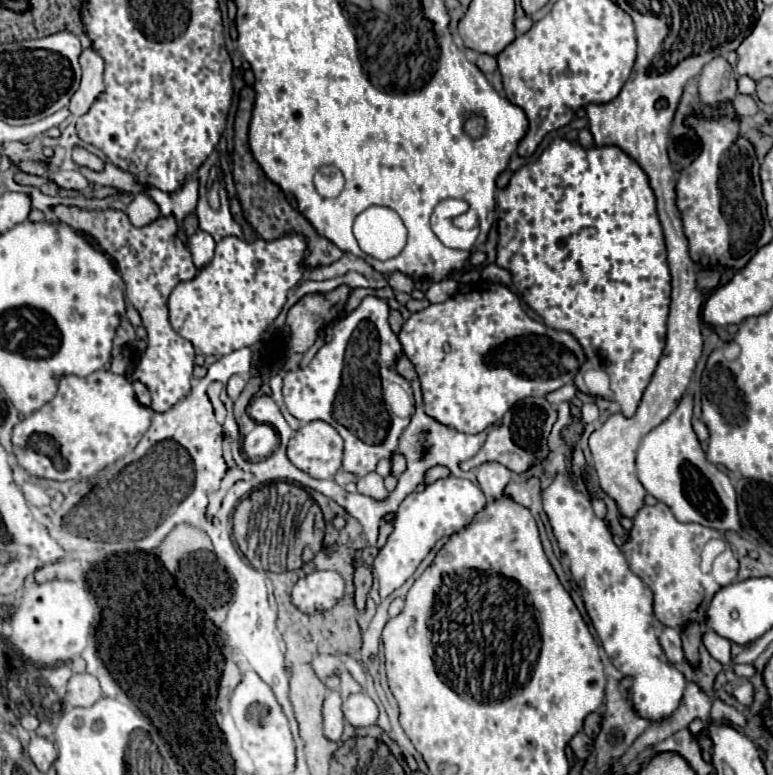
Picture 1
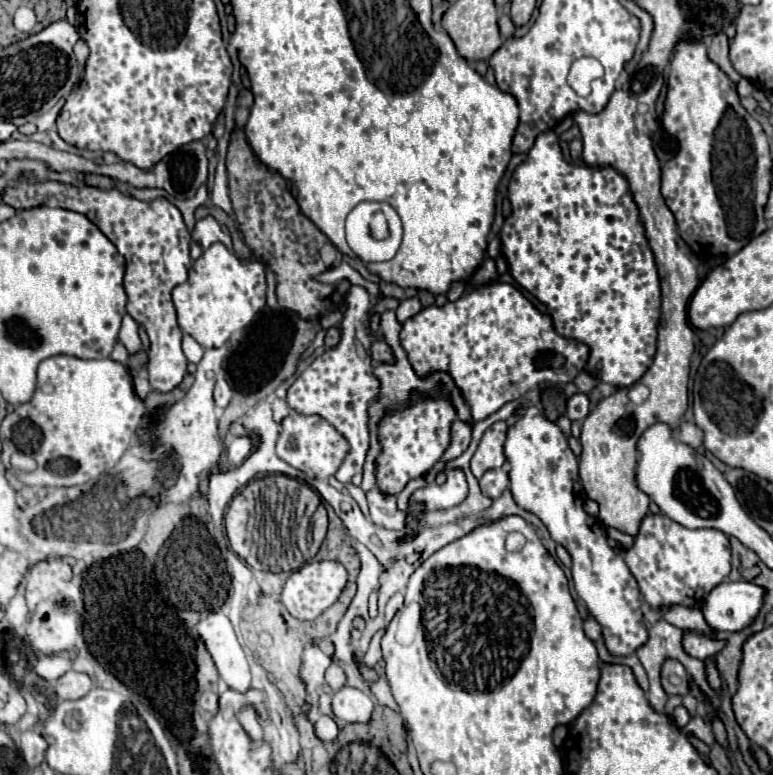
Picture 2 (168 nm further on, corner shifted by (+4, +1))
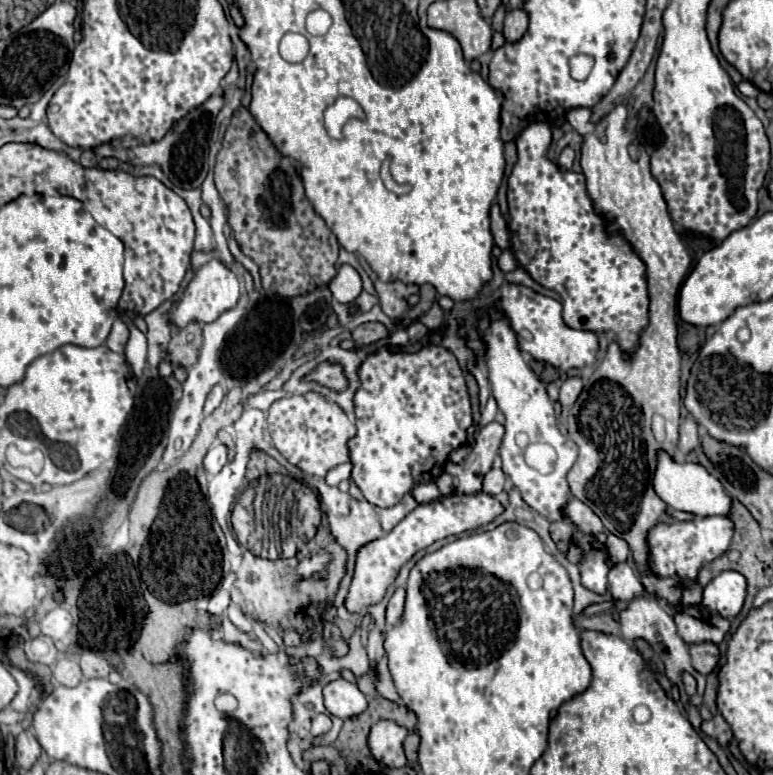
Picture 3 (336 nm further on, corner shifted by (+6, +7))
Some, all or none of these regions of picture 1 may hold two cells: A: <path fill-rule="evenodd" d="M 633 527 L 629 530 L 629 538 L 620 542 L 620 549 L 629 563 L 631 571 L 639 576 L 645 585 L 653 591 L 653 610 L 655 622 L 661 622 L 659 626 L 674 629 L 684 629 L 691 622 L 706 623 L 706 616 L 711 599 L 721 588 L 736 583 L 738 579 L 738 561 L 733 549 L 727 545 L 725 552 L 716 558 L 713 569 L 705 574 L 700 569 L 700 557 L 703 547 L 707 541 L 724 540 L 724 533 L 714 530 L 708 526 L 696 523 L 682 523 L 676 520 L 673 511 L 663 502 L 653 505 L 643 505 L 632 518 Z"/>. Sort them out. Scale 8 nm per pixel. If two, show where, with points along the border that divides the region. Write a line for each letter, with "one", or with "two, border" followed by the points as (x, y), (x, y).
A: one

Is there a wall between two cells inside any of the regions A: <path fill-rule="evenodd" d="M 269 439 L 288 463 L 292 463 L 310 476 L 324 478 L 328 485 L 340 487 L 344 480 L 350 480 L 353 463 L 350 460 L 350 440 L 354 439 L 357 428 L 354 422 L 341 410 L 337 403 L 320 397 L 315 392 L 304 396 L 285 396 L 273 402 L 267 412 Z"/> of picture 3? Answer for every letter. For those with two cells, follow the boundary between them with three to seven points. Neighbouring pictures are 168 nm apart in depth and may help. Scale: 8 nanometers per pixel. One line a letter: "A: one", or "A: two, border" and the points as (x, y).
A: two, border (350, 460), (336, 464), (324, 477)

